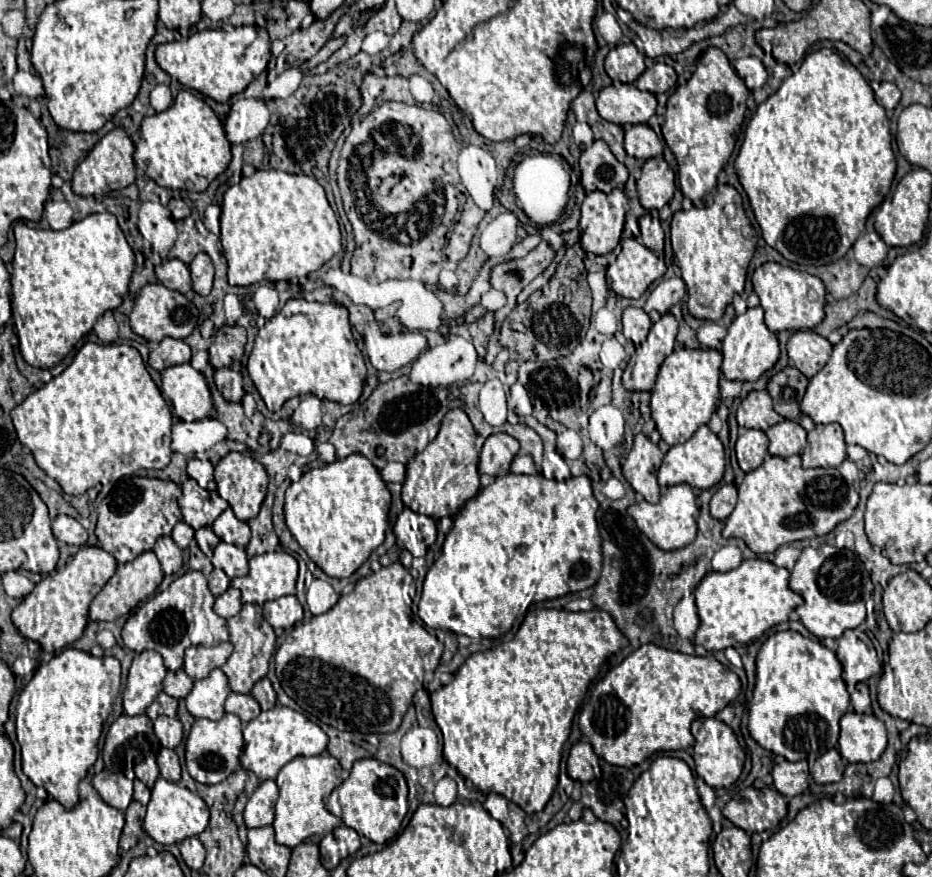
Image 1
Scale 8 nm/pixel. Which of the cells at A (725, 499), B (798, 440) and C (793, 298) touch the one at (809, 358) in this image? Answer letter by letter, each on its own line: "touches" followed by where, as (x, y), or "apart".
A: apart
B: apart
C: touches (803, 329)

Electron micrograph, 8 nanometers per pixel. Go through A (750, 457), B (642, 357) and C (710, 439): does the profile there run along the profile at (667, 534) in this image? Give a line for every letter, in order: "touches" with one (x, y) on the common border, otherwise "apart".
A: apart
B: apart
C: touches (678, 483)

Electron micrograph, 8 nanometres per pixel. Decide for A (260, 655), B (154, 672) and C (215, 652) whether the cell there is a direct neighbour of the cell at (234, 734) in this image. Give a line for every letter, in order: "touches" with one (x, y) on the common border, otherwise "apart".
A: apart
B: apart
C: apart

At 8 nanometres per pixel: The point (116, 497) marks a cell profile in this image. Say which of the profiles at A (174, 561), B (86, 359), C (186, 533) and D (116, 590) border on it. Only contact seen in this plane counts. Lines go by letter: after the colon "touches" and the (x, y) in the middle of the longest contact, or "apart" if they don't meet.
A: touches (157, 539)
B: touches (124, 477)
C: touches (174, 526)
D: touches (135, 557)

